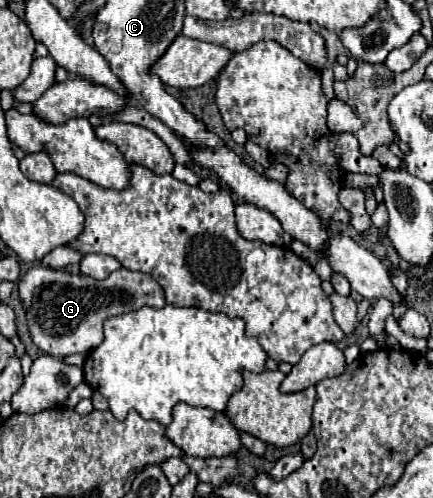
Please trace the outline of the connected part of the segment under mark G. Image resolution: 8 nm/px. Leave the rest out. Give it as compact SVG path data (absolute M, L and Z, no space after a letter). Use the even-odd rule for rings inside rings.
M45 266L31 268L19 280L19 294L27 310L27 326L31 338L43 354L65 358L67 354L89 354L103 342L103 322L109 316L139 310L143 306L163 308L165 298L161 286L143 272L119 268L105 280L69 274Z

